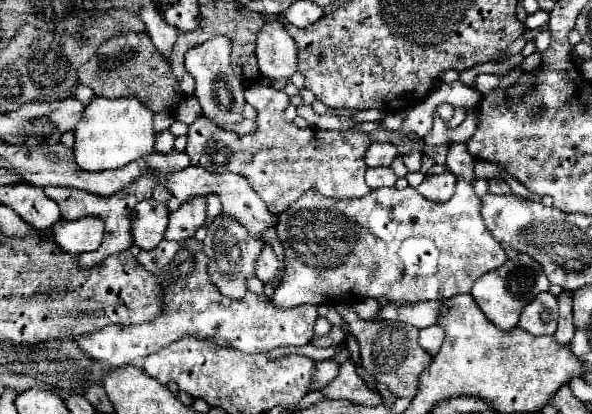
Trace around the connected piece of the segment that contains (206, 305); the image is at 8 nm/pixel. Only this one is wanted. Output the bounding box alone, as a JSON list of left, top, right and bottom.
[76,238,318,366]

